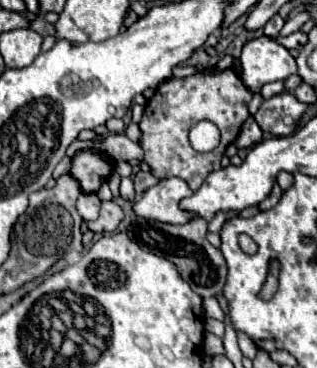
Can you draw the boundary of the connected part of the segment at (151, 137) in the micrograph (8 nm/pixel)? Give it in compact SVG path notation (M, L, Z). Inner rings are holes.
M209 67L197 71L191 77L169 79L159 85L155 95L147 101L143 119L139 123L141 147L145 151L145 163L149 165L151 173L157 179L179 177L193 191L199 189L207 173L221 167L221 157L227 145L235 141L241 125L249 117L247 103L251 101L251 97L253 93L245 87L241 77L233 69L217 71L217 67ZM199 121L211 121L221 131L221 143L209 153L199 153L189 143L189 129Z

